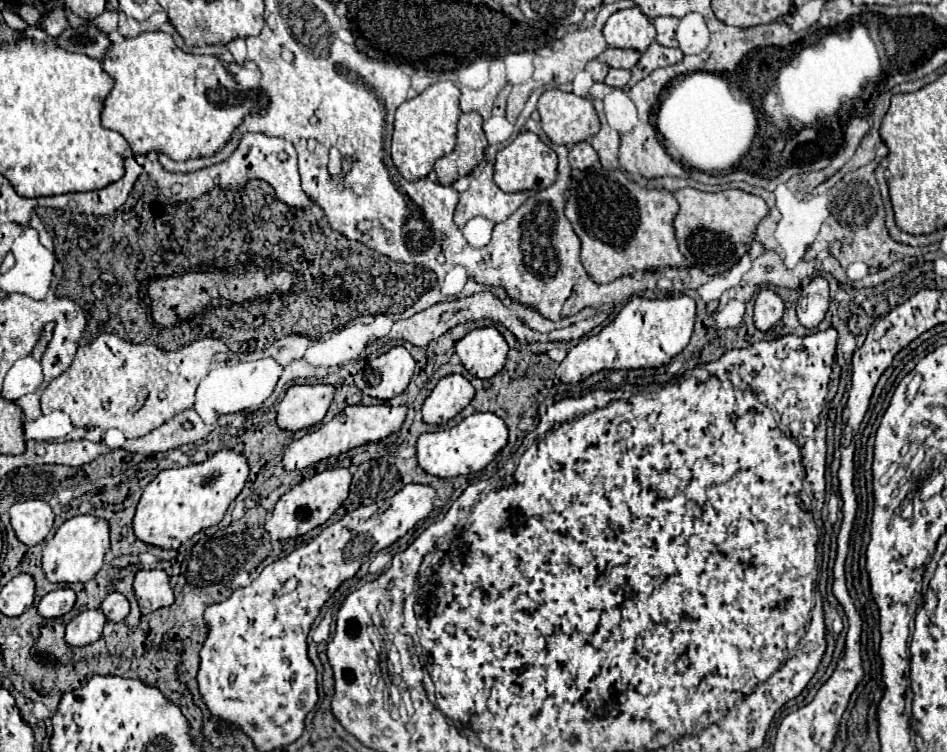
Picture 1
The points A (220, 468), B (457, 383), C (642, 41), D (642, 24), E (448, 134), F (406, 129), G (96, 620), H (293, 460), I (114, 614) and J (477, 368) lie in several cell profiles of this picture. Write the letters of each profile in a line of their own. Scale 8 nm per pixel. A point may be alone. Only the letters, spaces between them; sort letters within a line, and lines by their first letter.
A
B
C D
E F
G
H
I
J

